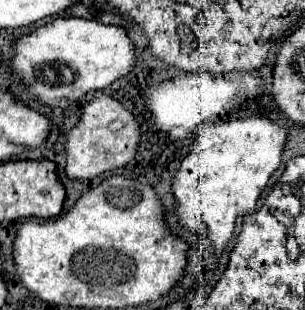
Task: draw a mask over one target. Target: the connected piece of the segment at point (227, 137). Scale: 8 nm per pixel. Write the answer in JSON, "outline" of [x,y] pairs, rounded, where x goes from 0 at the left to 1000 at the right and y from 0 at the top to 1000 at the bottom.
{"outline":[[[866,377],[669,403],[643,432],[623,494],[590,519],[564,571],[577,700],[597,739],[675,752],[715,823],[761,765],[774,706],[833,687],[839,648],[885,565],[918,532],[938,423]]]}

